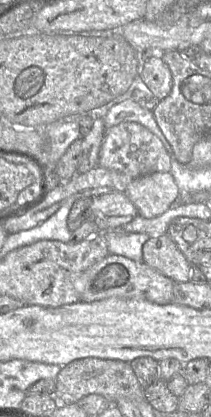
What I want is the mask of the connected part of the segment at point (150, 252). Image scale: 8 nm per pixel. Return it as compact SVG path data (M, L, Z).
M167 233L149 237L143 245L143 261L174 282L190 279L192 264Z

